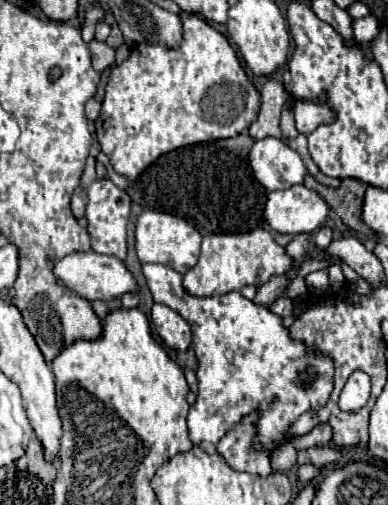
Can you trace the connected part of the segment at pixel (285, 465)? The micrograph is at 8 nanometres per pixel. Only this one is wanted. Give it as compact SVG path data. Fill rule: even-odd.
M286 442L286 446L280 446L278 450L274 450L274 454L270 456L270 462L272 462L272 470L288 470L296 464L296 456L298 456L298 450Z

